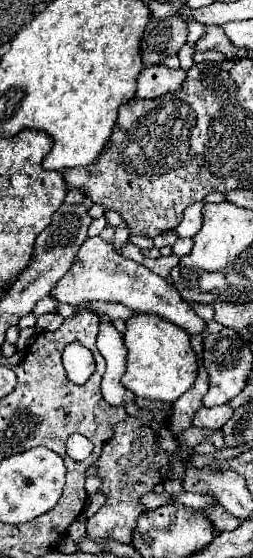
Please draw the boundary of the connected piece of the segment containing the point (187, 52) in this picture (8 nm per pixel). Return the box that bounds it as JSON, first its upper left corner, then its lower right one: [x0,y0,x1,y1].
[177,44,195,72]

